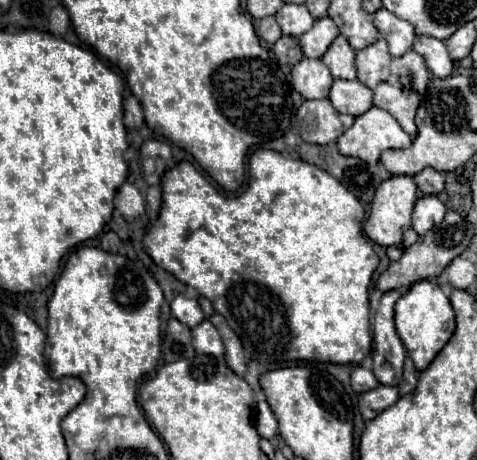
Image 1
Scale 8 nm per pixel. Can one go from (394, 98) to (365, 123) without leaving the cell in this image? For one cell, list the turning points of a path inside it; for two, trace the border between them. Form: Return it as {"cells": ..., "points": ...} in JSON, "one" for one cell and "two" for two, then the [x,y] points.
{"cells":"two","points":[[373,105],[389,112],[400,123],[400,126],[410,136],[414,137]]}

